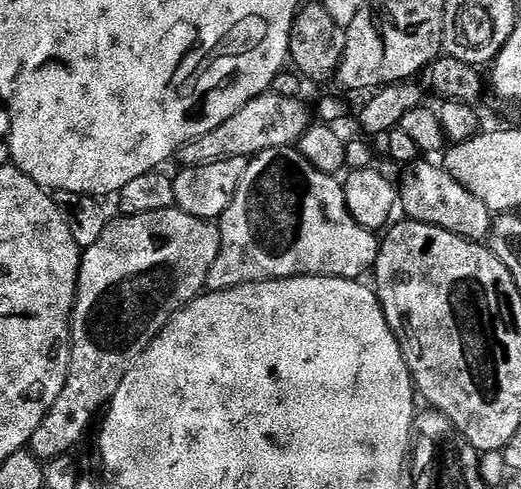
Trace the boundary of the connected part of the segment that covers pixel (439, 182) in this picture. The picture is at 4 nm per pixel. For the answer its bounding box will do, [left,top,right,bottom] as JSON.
[400,166,492,243]

